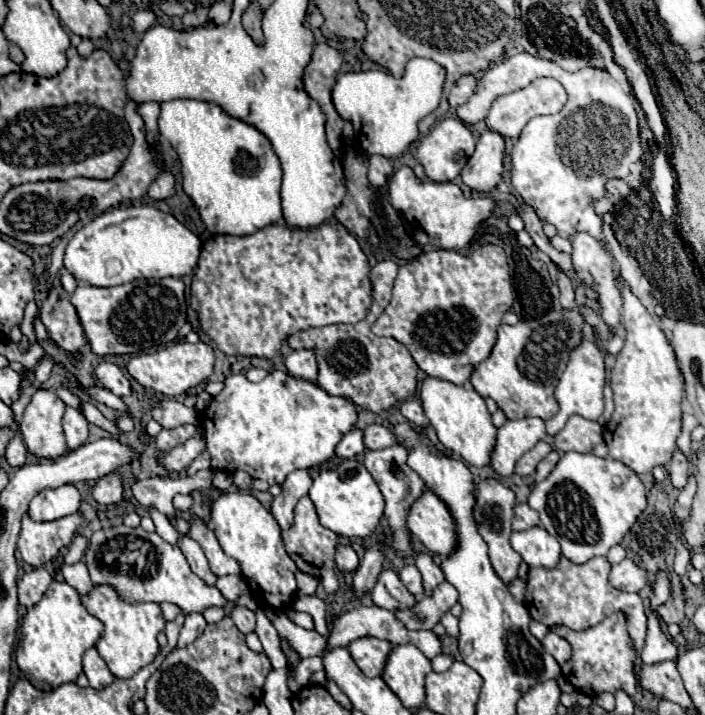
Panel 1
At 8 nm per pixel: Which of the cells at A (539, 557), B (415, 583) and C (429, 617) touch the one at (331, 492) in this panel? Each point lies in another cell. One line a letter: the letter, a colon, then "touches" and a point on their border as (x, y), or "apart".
A: apart
B: apart
C: apart

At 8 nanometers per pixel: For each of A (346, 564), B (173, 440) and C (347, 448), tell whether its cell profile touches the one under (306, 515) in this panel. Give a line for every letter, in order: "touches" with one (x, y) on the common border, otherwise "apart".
A: touches (335, 562)
B: apart
C: apart

